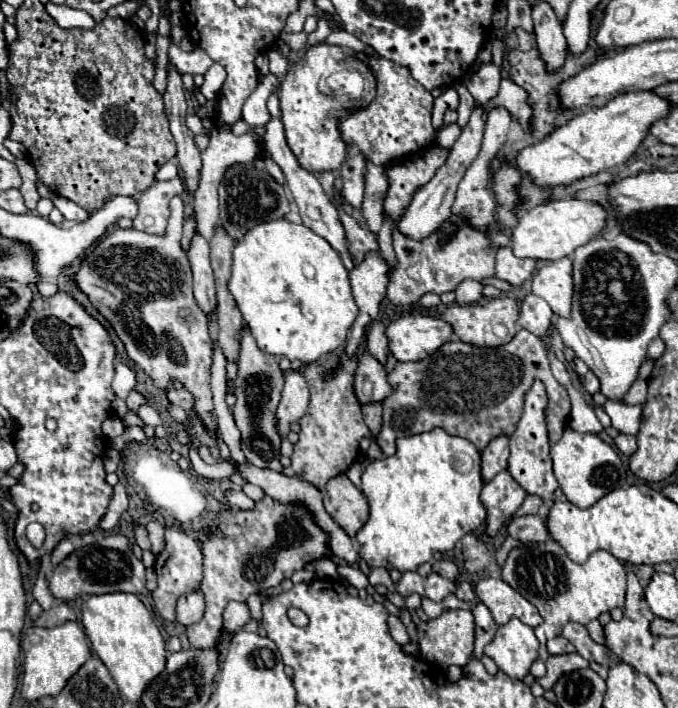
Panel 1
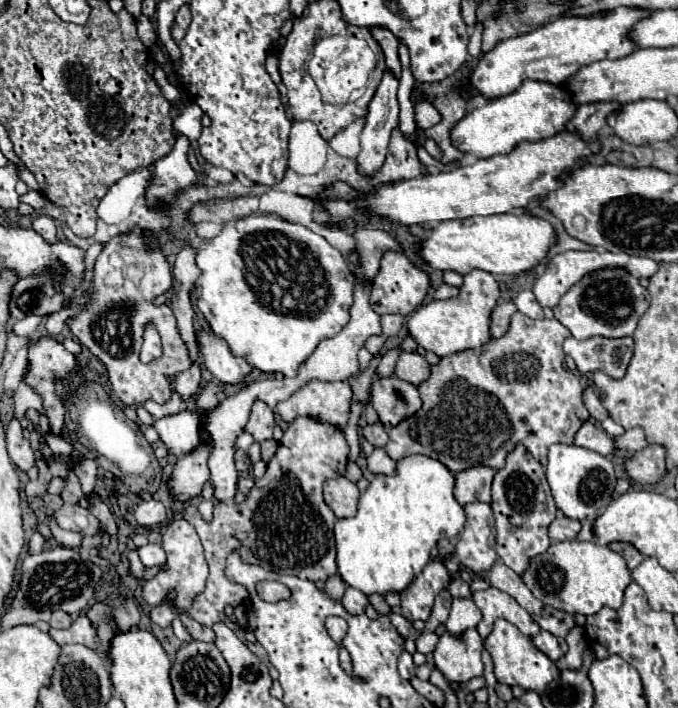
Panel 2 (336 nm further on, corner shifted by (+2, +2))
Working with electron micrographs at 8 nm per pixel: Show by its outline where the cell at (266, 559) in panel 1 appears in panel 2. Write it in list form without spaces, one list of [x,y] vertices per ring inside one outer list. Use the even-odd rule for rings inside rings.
[[[296,417],[284,431],[264,477],[256,481],[242,503],[216,503],[212,521],[204,521],[196,505],[188,505],[182,517],[196,529],[210,567],[206,589],[194,599],[188,615],[212,627],[226,619],[226,605],[236,607],[249,596],[244,586],[232,583],[224,573],[230,551],[238,551],[244,563],[308,581],[326,581],[330,575],[336,575],[334,523],[338,517],[322,499],[322,483],[328,477],[344,475],[346,463],[348,443],[340,427],[314,417]]]

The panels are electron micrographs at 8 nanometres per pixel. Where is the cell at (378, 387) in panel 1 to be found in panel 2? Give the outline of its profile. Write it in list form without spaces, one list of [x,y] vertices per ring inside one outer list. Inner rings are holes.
[[[380,377],[372,381],[370,403],[384,427],[394,427],[422,407],[418,389],[398,377]]]

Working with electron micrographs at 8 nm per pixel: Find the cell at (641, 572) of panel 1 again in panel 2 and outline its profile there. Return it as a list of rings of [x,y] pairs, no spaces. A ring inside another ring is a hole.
[[[612,543],[610,549],[616,551],[616,553],[620,553],[620,555],[626,559],[630,571],[632,571],[634,567],[638,567],[638,565],[642,563],[642,559],[644,559],[644,555],[642,555],[636,547],[632,547],[630,543]]]

